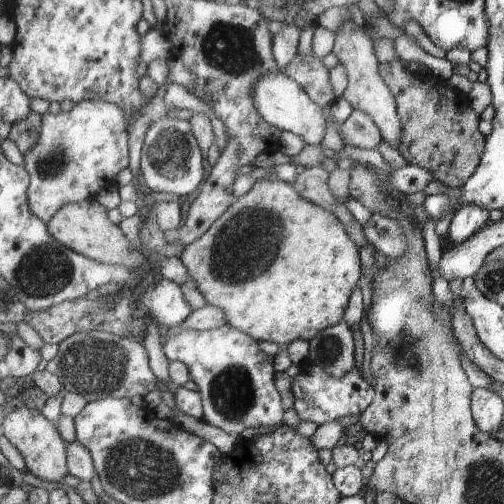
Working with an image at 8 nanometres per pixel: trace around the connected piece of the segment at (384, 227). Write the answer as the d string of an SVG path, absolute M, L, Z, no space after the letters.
M372 213L363 224L363 233L369 244L385 257L403 257L407 251L405 235L394 219Z

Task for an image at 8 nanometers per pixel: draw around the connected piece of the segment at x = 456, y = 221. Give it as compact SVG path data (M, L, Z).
M477 204L460 205L453 214L446 238L460 244L490 222L489 210Z

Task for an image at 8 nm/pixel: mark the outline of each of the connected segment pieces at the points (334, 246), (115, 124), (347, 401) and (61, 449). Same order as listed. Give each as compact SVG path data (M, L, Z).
M268 174L258 179L246 194L237 197L200 238L185 245L179 259L187 268L193 286L197 287L205 296L208 305L217 306L218 309L224 311L228 324L245 332L254 340L268 340L276 342L278 345L288 345L296 339L309 341L321 330L333 327L342 321L350 300L349 296L352 296L354 289L358 286L356 283L360 280L359 246L353 241L346 227L336 218L336 215L328 209L302 198L293 183L281 181Z
M84 99L68 112L40 115L42 122L36 144L23 155L30 177L27 201L32 211L44 224L68 203L94 199L104 189L114 185L116 174L128 167L128 131L124 111L114 103L100 99Z
M311 364L308 368L308 365L306 365L304 370L293 378L291 388L294 396L293 408L300 420L316 422L318 425L336 421L342 416L364 412L374 400L375 395L373 386L368 384L356 367L341 379L337 379L327 375L322 367Z
M28 407L16 408L8 414L1 425L3 435L18 449L23 456L27 470L40 480L60 482L69 474L67 467L67 442L60 436L53 421L47 420L41 411Z

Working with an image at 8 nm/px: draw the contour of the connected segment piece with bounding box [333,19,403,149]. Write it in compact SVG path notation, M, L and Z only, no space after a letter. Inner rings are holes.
M348 19L335 30L333 53L339 63L344 66L348 77L348 86L343 92L343 97L353 109L365 112L378 126L383 142L392 148L398 149L401 145L402 125L397 113L395 98L389 86L379 73L379 62L374 56L373 41L363 27Z

